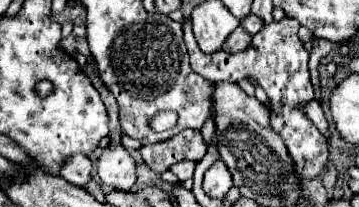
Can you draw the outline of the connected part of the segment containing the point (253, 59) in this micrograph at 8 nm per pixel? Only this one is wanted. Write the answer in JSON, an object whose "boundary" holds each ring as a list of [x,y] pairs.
{"boundary":[[[285,17],[281,21],[269,23],[269,27],[263,27],[257,35],[253,35],[249,49],[243,53],[233,55],[233,53],[217,51],[213,55],[207,55],[195,43],[195,37],[191,33],[191,21],[189,19],[183,21],[185,45],[187,45],[187,51],[191,57],[193,71],[213,83],[219,83],[219,81],[237,83],[245,77],[255,77],[271,101],[271,127],[285,141],[289,155],[295,161],[295,171],[299,173],[301,179],[313,179],[315,175],[319,175],[327,169],[329,153],[327,153],[325,137],[303,115],[303,111],[299,111],[301,105],[309,103],[313,99],[313,85],[309,79],[309,67],[307,67],[309,53],[305,51],[303,43],[297,37],[299,27],[301,25],[295,19]]]}

